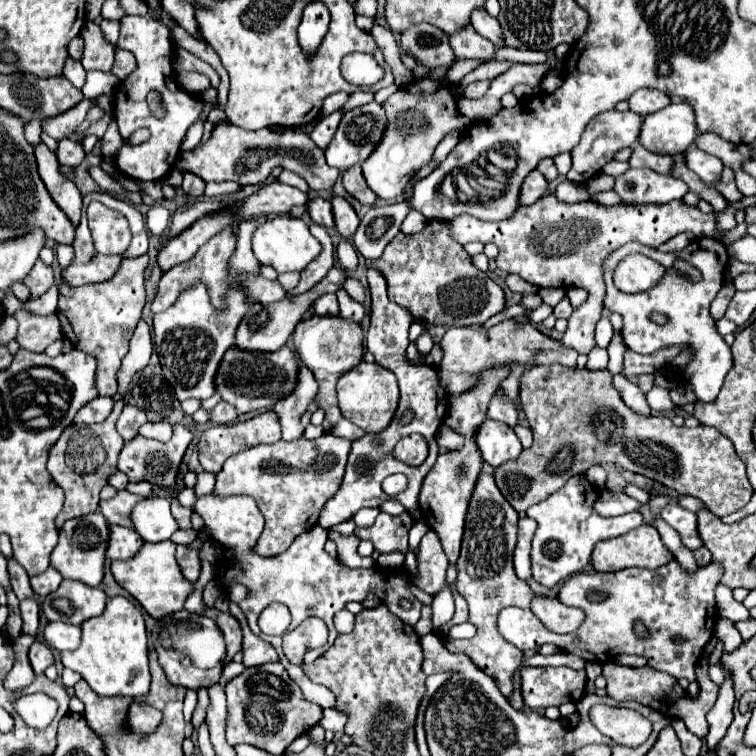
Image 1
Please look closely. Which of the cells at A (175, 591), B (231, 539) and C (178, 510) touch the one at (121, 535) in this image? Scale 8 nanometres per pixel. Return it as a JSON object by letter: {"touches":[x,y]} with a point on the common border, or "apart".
{"A":{"touches":[131,556]},"B":"apart","C":"apart"}

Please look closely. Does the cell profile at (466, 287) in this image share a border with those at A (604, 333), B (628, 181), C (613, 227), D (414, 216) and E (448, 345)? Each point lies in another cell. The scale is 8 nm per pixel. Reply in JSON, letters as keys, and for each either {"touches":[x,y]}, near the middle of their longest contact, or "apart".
{"A":"apart","B":"apart","C":{"touches":[451,236]},"D":{"touches":[414,233]},"E":{"touches":[464,325]}}

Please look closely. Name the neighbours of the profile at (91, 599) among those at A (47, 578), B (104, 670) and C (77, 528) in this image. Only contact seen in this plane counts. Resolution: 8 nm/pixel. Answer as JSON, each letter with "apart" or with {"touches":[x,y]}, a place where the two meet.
{"A":{"touches":[53,590]},"B":{"touches":[96,615]},"C":{"touches":[81,581]}}

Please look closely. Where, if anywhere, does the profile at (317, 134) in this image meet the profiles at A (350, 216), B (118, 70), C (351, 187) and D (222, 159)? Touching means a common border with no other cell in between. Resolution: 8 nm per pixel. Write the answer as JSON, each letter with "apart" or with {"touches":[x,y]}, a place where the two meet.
{"A":"apart","B":"apart","C":"apart","D":{"touches":[316,143]}}

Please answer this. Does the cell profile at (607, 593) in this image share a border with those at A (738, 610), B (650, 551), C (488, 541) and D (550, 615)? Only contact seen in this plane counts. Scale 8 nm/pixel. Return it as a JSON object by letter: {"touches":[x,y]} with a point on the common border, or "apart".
{"A":{"touches":[715,600]},"B":{"touches":[635,566]},"C":{"touches":[500,633]},"D":{"touches":[557,632]}}

